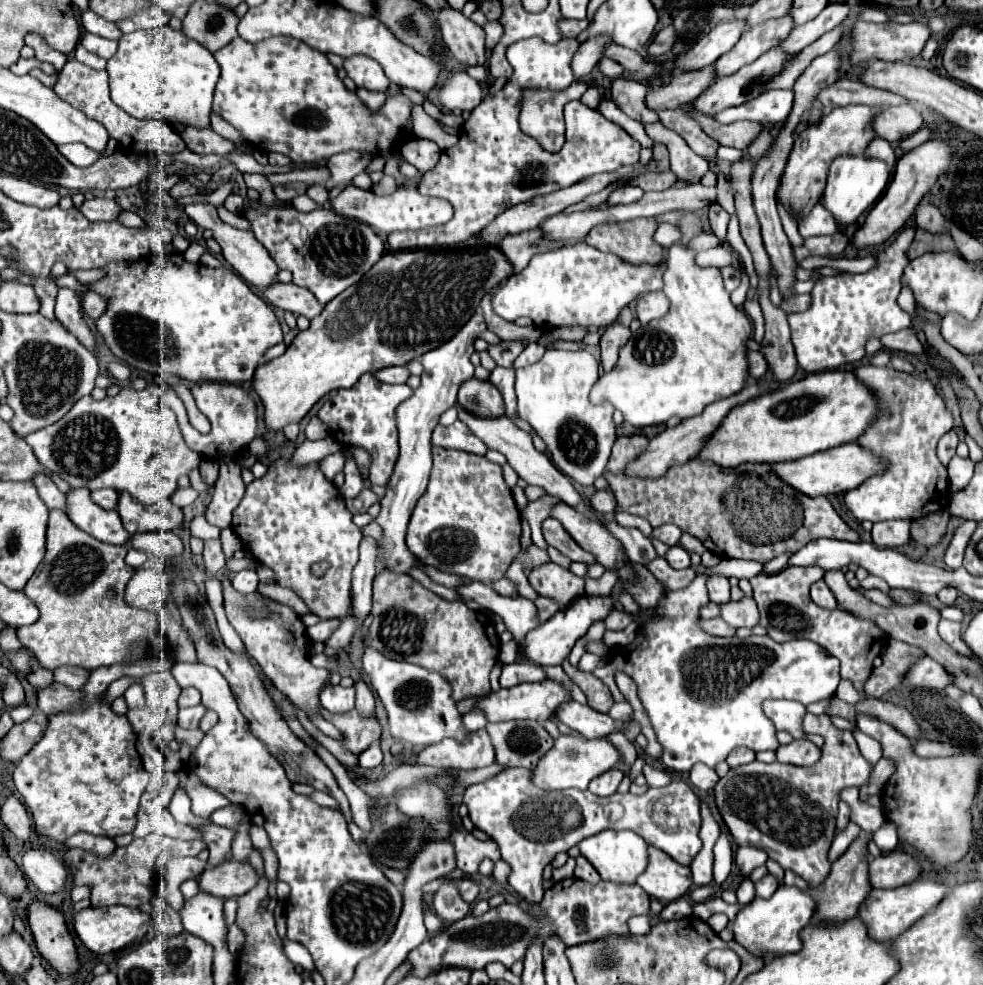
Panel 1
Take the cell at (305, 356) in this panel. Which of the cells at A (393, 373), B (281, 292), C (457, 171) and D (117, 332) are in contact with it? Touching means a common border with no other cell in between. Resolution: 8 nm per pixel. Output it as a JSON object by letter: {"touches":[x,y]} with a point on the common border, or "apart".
{"A":{"touches":[388,366]},"B":{"touches":[318,314]},"C":{"touches":[433,247]},"D":{"touches":[255,370]}}

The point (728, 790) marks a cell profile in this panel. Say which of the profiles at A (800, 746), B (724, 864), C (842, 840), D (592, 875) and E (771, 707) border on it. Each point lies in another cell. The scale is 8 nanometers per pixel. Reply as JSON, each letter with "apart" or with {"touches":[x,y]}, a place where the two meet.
{"A":{"touches":[801,765]},"B":{"touches":[728,834]},"C":{"touches":[829,848]},"D":"apart","E":{"touches":[802,726]}}

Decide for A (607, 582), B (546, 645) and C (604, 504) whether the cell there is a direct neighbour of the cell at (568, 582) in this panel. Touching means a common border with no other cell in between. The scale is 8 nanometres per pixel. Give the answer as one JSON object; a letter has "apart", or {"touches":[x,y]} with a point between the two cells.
{"A":{"touches":[584,585]},"B":{"touches":[572,600]},"C":"apart"}

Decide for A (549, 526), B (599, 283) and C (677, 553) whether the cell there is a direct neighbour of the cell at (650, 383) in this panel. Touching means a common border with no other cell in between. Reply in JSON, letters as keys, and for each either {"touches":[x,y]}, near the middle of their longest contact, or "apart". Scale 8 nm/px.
{"A":"apart","B":{"touches":[662,273]},"C":"apart"}

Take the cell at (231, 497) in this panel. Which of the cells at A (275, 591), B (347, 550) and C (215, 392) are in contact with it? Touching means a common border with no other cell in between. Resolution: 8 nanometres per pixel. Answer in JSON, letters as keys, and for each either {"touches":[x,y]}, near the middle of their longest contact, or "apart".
{"A":"apart","B":{"touches":[237,506]},"C":{"touches":[229,457]}}

